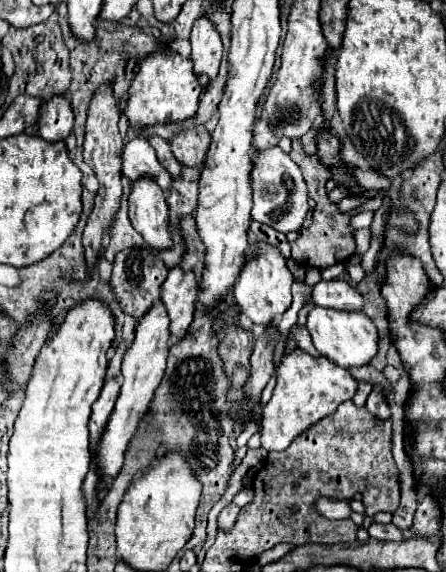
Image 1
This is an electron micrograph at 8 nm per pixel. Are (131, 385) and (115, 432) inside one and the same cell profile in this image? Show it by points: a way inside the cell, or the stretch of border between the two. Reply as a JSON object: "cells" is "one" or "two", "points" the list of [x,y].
{"cells":"one","points":[[123,408]]}

